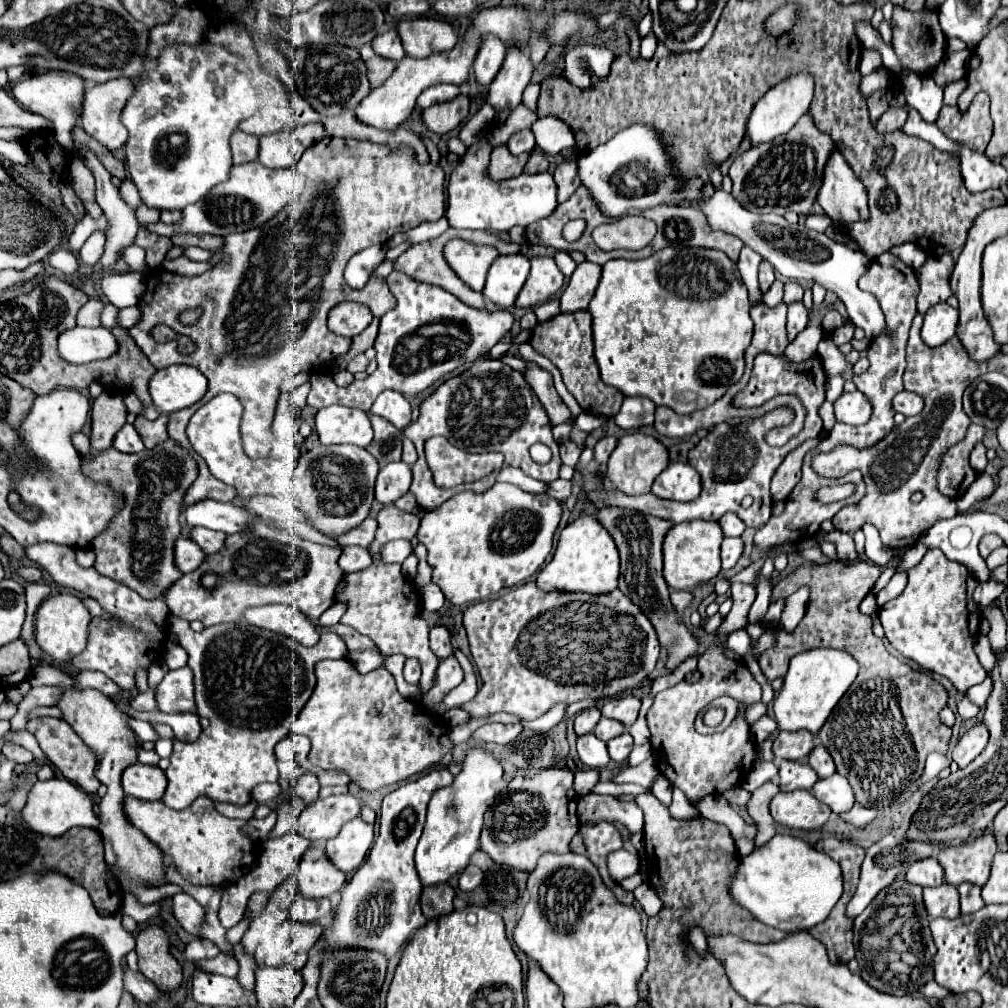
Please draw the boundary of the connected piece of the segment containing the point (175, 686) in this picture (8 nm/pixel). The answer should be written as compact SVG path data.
M183 666L177 670L169 670L161 684L155 688L155 700L157 708L165 714L197 712L191 668Z

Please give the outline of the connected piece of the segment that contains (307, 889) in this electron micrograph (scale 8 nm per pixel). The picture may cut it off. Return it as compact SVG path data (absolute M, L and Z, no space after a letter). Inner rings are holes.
M309 848L305 852L301 864L297 866L295 876L299 880L299 890L303 898L315 900L331 898L333 894L341 892L347 882L347 876L329 862L321 848L319 850Z

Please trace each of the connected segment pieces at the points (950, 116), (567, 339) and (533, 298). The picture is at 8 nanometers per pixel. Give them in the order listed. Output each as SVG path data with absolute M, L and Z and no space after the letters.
M981 102L981 116L961 116L957 108L943 106L937 118L937 128L957 144L963 144L971 150L985 152L991 136L991 118L989 102Z
M587 310L559 314L547 322L537 324L529 344L535 348L535 352L549 358L559 368L563 384L585 412L597 412L605 418L613 418L619 412L623 394L617 388L603 384L603 380L599 378L599 368L593 356L593 318Z
M537 256L531 258L531 272L529 278L519 292L515 306L517 308L535 308L543 302L547 302L561 286L563 286L563 274L557 268L553 258Z

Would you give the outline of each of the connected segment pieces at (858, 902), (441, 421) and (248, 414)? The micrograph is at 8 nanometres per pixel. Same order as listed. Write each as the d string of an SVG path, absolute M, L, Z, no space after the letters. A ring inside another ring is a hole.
M891 834L885 836L885 838L881 838L879 842L875 842L867 850L867 856L863 860L859 888L857 888L855 896L851 898L851 904L847 904L847 916L851 916L851 918L859 916L873 902L873 898L897 878L899 872L903 872L907 866L911 866L917 860L923 860L927 856L933 856L937 850L943 850L943 848L947 848L947 844L931 844L931 842L915 842L915 840L895 842L895 836L891 836Z
M501 360L475 362L471 368L461 372L459 376L453 376L447 382L443 382L431 396L427 396L421 402L419 418L415 424L411 424L405 430L405 436L415 444L417 456L419 456L417 462L413 464L411 492L415 494L417 504L423 510L439 508L445 500L449 500L457 492L463 492L463 490L483 492L495 484L495 474L491 474L479 482L461 484L461 488L453 488L453 490L437 488L433 484L433 478L431 478L431 472L423 454L423 444L431 436L445 436L457 448L463 448L467 452L501 452L505 456L503 468L517 466L535 480L553 482L559 478L561 458L559 458L557 444L551 436L551 424L545 414L545 408L541 406L539 398L535 396L535 392L531 390L523 374L509 368ZM535 442L541 442L551 448L553 458L547 464L537 464L531 460L529 448Z
M328 134L319 142L309 146L299 164L295 166L303 176L307 176L307 188L303 192L303 198L299 202L293 202L285 208L285 212L279 212L273 220L267 224L253 228L249 232L241 234L229 234L227 236L227 256L223 254L223 260L211 268L209 272L201 276L179 276L171 274L163 268L155 268L147 272L147 290L141 298L139 310L141 320L129 328L133 340L143 350L143 354L149 358L149 362L159 370L169 364L189 364L195 366L199 372L203 372L209 380L207 394L193 406L173 412L169 416L169 438L177 440L183 448L187 448L189 438L185 434L189 418L197 412L197 408L205 402L209 402L219 392L231 392L235 394L243 404L243 422L241 422L241 434L243 434L243 448L249 458L265 458L269 454L269 438L271 438L271 422L275 416L277 400L281 394L281 382L283 378L291 378L301 372L305 364L317 364L317 358L325 352L331 358L337 358L339 354L348 352L351 338L337 336L329 332L327 328L327 314L333 306L345 300L359 300L371 312L381 318L385 312L393 310L397 300L387 288L385 280L369 280L363 290L351 290L343 278L343 270L347 260L373 244L385 244L389 238L397 232L405 232L409 228L415 228L417 224L425 220L439 220L445 214L443 202L445 202L445 174L443 170L425 168L415 160L415 150L409 146L389 148L385 144L371 144L353 138L339 138ZM319 192L325 198L331 198L335 216L331 222L325 222L327 216L319 216ZM317 200L317 210L311 210L311 202ZM321 236L329 238L331 254L321 254ZM189 308L201 308L201 316L195 324L183 324L179 320L181 312ZM165 324L179 334L185 334L193 340L195 352L193 354L181 354L175 346L177 342L155 342L151 336L153 326Z

